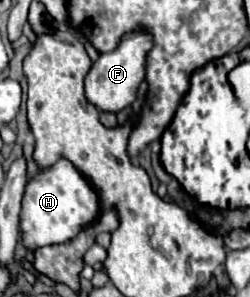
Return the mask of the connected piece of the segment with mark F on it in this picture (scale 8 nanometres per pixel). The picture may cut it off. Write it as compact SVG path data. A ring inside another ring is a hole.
M136 30L122 38L120 46L112 52L100 52L98 60L92 64L90 72L86 74L86 98L102 112L114 112L128 108L136 100L136 92L140 82L144 80L144 64L146 52L152 48L150 34Z

